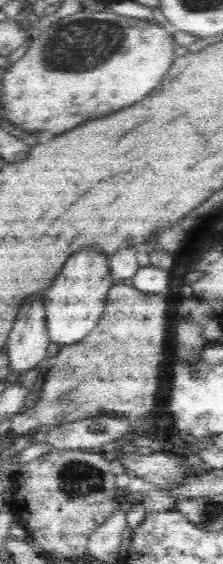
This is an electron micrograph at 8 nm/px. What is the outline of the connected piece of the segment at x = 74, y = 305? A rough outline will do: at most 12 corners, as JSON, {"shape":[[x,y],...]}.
{"shape":[[97,250],[75,252],[45,294],[60,347],[99,322],[113,285]]}

